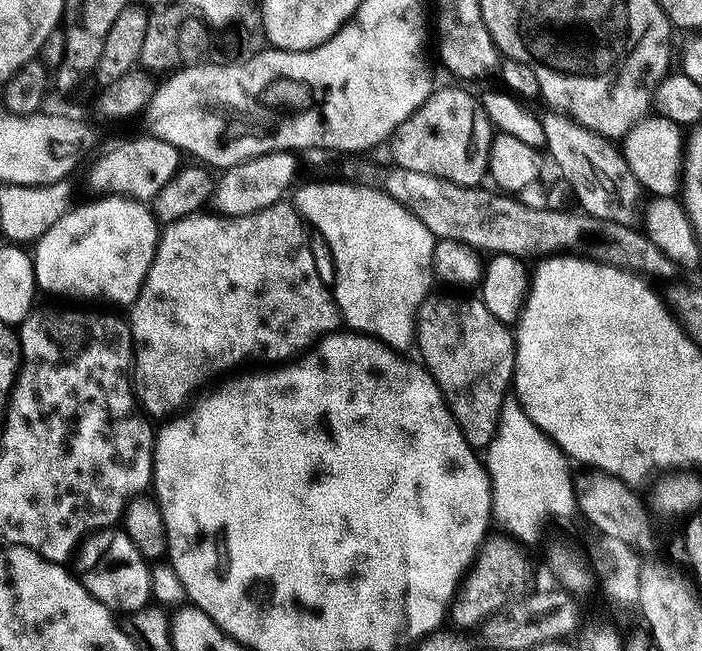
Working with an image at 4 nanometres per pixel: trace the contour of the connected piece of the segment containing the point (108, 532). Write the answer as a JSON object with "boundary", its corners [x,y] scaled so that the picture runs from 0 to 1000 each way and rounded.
{"boundary":[[[170,810],[144,811],[130,819],[115,834],[107,866],[105,879],[117,902],[140,919],[140,925],[158,934],[161,942],[181,943],[212,932],[217,922],[212,862],[197,851],[197,839],[191,839],[191,833],[185,833],[185,826]]]}

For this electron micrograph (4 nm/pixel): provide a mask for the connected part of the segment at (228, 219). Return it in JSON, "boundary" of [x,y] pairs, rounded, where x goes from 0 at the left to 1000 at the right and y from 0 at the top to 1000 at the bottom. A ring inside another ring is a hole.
{"boundary":[[[400,310],[396,313],[386,313],[385,316],[379,316],[373,323],[368,323],[366,326],[362,326],[359,329],[350,329],[349,332],[321,332],[318,329],[301,329],[302,332],[295,332],[293,327],[295,324],[286,323],[278,326],[274,332],[266,332],[265,335],[259,335],[258,338],[249,338],[246,344],[238,346],[238,349],[235,349],[232,355],[226,358],[222,372],[222,389],[219,390],[219,396],[217,398],[214,415],[211,416],[211,419],[208,421],[208,427],[205,429],[202,445],[197,452],[197,458],[185,469],[185,479],[188,479],[188,485],[185,484],[185,502],[188,505],[188,525],[189,530],[192,530],[191,601],[198,625],[204,628],[204,631],[209,634],[212,641],[217,642],[221,642],[221,639],[234,639],[232,642],[239,642],[246,636],[255,634],[258,628],[261,628],[264,622],[269,619],[269,616],[266,618],[266,614],[271,613],[272,608],[276,607],[278,602],[282,601],[283,596],[295,587],[295,584],[305,582],[306,578],[312,575],[312,571],[328,570],[329,565],[335,562],[335,559],[345,558],[346,553],[352,550],[352,547],[360,547],[360,550],[365,553],[383,553],[383,561],[387,562],[397,561],[400,556],[415,555],[417,550],[437,541],[439,536],[443,535],[444,530],[449,528],[457,516],[466,516],[467,512],[480,508],[480,505],[483,505],[487,498],[484,473],[481,469],[479,469],[479,458],[474,444],[469,441],[469,438],[466,442],[466,439],[462,438],[460,427],[456,425],[456,412],[453,407],[450,407],[450,393],[447,389],[444,389],[443,378],[439,376],[440,352],[436,349],[434,339],[430,336],[427,327],[423,326],[420,312]]]}

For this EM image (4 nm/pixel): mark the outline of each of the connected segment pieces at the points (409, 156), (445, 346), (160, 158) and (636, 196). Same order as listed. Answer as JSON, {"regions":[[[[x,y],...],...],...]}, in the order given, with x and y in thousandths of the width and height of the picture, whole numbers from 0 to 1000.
{"regions":[[[[665,134],[627,135],[610,146],[556,210],[558,240],[578,261],[623,270],[658,286],[678,286],[695,270],[695,244],[704,198],[688,158],[665,141]]],[[[611,452],[593,479],[591,533],[598,533],[597,551],[618,581],[632,607],[632,616],[652,648],[668,685],[679,691],[694,690],[704,673],[715,618],[725,613],[731,594],[729,575],[735,568],[735,518],[731,505],[718,498],[681,458],[665,461],[661,455],[621,455]]],[[[204,207],[197,210],[195,215],[177,215],[167,227],[160,227],[150,240],[138,243],[137,253],[131,258],[131,283],[134,287],[148,289],[142,292],[160,290],[171,298],[187,298],[195,306],[211,310],[225,298],[225,292],[231,292],[231,286],[236,286],[236,280],[242,280],[242,273],[248,273],[248,267],[256,263],[259,257],[256,229],[249,227],[242,218],[225,214],[219,207]]],[[[791,169],[774,174],[778,233],[786,238],[795,263],[815,287],[828,321],[853,338],[905,346],[915,332],[915,290],[897,261],[887,232],[865,209],[832,197]]]]}

